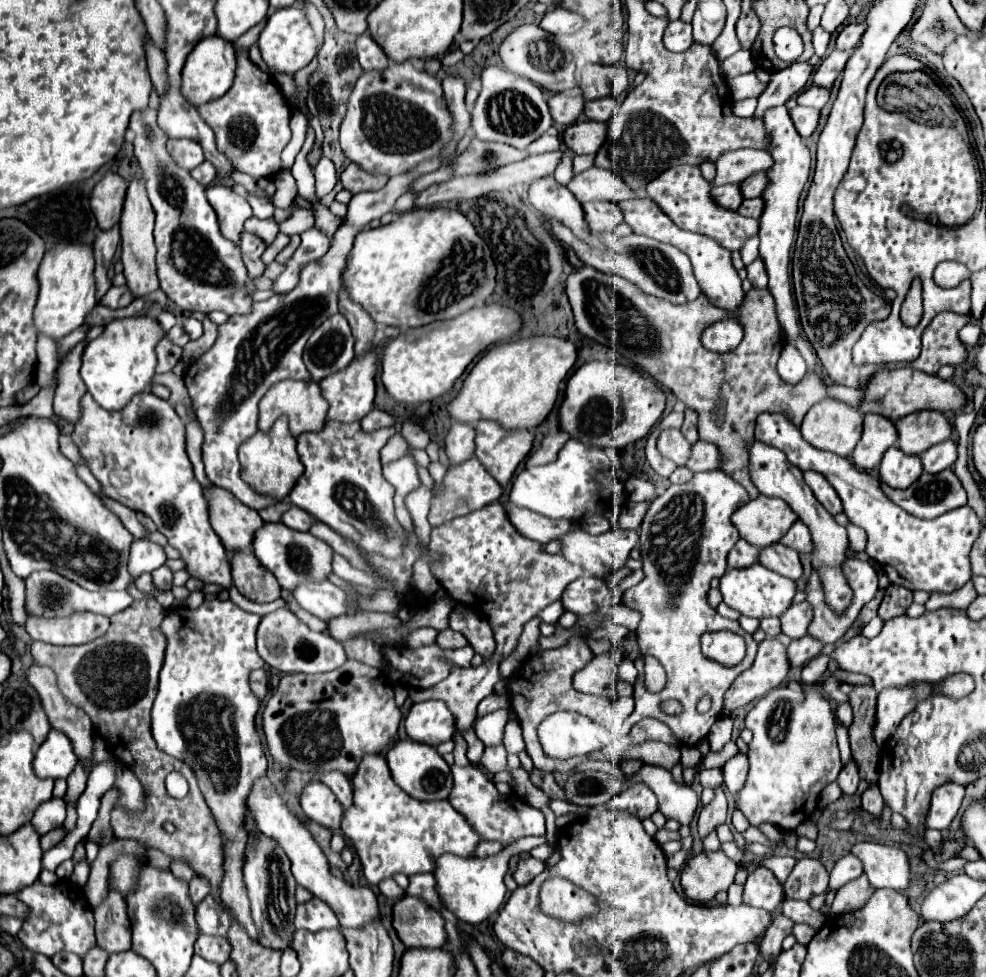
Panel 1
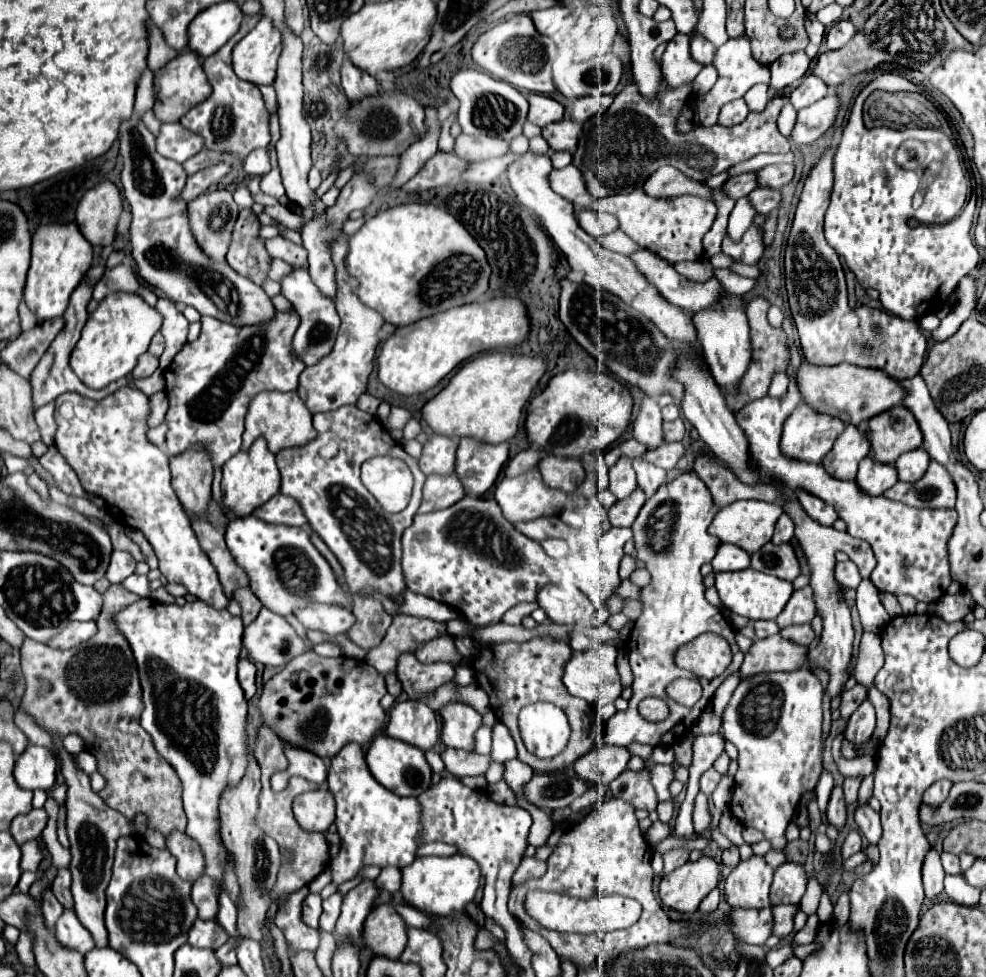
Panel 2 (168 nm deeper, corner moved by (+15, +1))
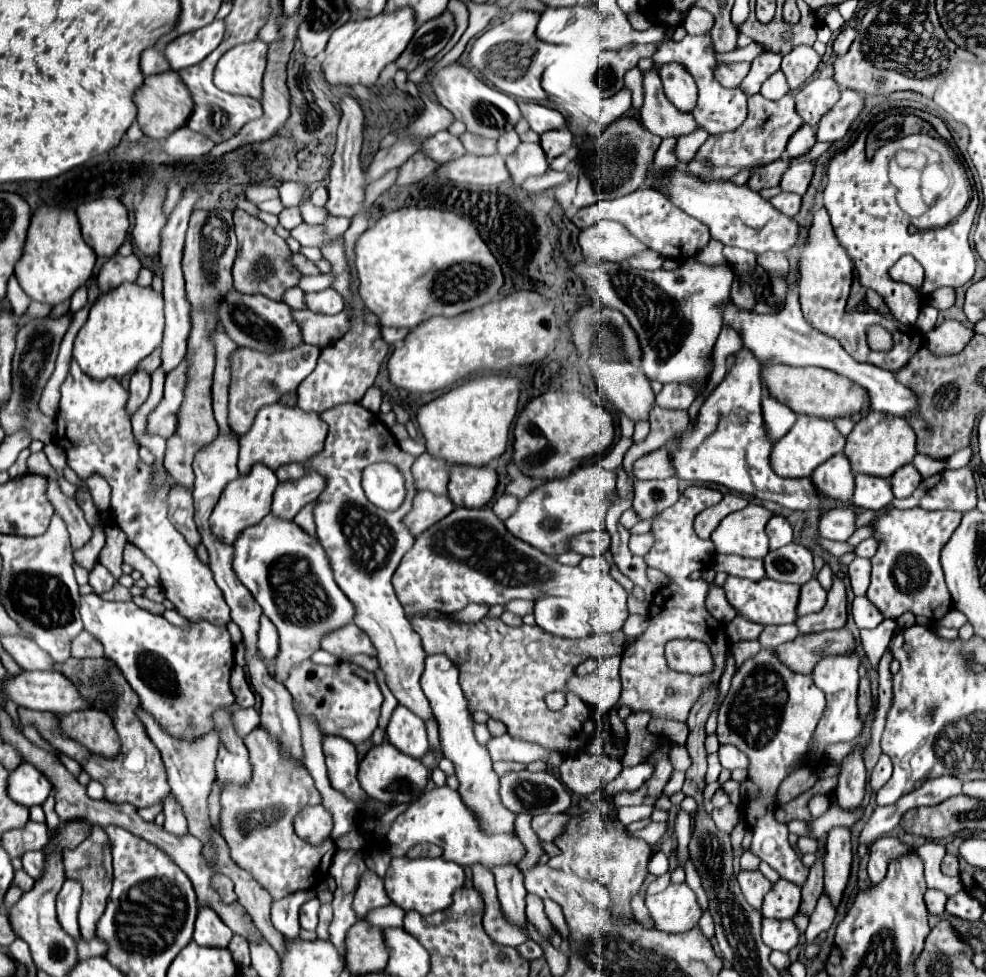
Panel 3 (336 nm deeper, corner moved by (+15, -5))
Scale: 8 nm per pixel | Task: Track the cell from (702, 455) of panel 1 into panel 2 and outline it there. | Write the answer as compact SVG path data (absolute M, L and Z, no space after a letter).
M663 443L663 447L659 447L657 451L647 451L643 457L655 463L657 467L669 471L669 469L675 469L681 457L685 457L685 445L683 443Z

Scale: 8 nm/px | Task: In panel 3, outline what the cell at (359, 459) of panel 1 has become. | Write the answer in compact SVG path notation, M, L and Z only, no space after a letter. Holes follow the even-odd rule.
M359 403L335 405L333 409L321 413L321 419L327 421L329 425L325 449L303 465L283 465L277 471L277 479L293 481L305 475L305 471L309 469L319 471L321 475L327 477L327 487L319 497L319 505L315 507L315 523L317 523L317 537L331 559L335 581L341 587L341 591L355 603L357 617L353 623L369 635L373 647L377 649L377 661L387 679L387 687L391 689L391 693L397 697L401 705L411 709L423 721L429 721L433 719L433 713L419 685L425 651L421 647L421 637L417 637L417 633L413 631L409 619L405 617L403 605L397 601L391 585L391 577L401 557L415 543L415 537L401 523L401 519L409 513L411 501L417 493L411 477L411 465L415 457L401 451L397 439L379 421L379 417L375 417ZM379 461L387 461L395 465L403 473L405 481L409 481L405 501L395 511L383 511L375 507L365 497L365 491L361 487L363 469Z

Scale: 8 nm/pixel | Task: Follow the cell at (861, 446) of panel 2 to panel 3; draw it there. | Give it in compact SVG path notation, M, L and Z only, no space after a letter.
M843 453L819 465L813 471L811 479L813 479L813 487L821 497L831 497L837 501L849 501L853 497L855 475Z

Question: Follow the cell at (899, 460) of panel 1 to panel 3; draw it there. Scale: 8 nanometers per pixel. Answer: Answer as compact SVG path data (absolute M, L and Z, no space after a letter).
M855 475L855 495L851 503L859 509L883 509L893 501L893 493L889 489L887 479L879 479L873 475Z

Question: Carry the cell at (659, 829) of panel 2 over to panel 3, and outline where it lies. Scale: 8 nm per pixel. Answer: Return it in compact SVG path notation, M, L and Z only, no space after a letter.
M651 823L649 827L645 827L645 829L641 829L641 831L637 831L632 835L635 837L641 837L641 839L645 839L647 843L657 843L665 833L667 833L667 823Z

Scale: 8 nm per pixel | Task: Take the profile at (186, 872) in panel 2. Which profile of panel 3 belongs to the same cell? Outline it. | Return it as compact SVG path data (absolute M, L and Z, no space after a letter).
M169 793L169 797L165 797L163 801L163 813L165 813L165 829L173 835L185 835L187 833L187 819L183 813L181 803Z

